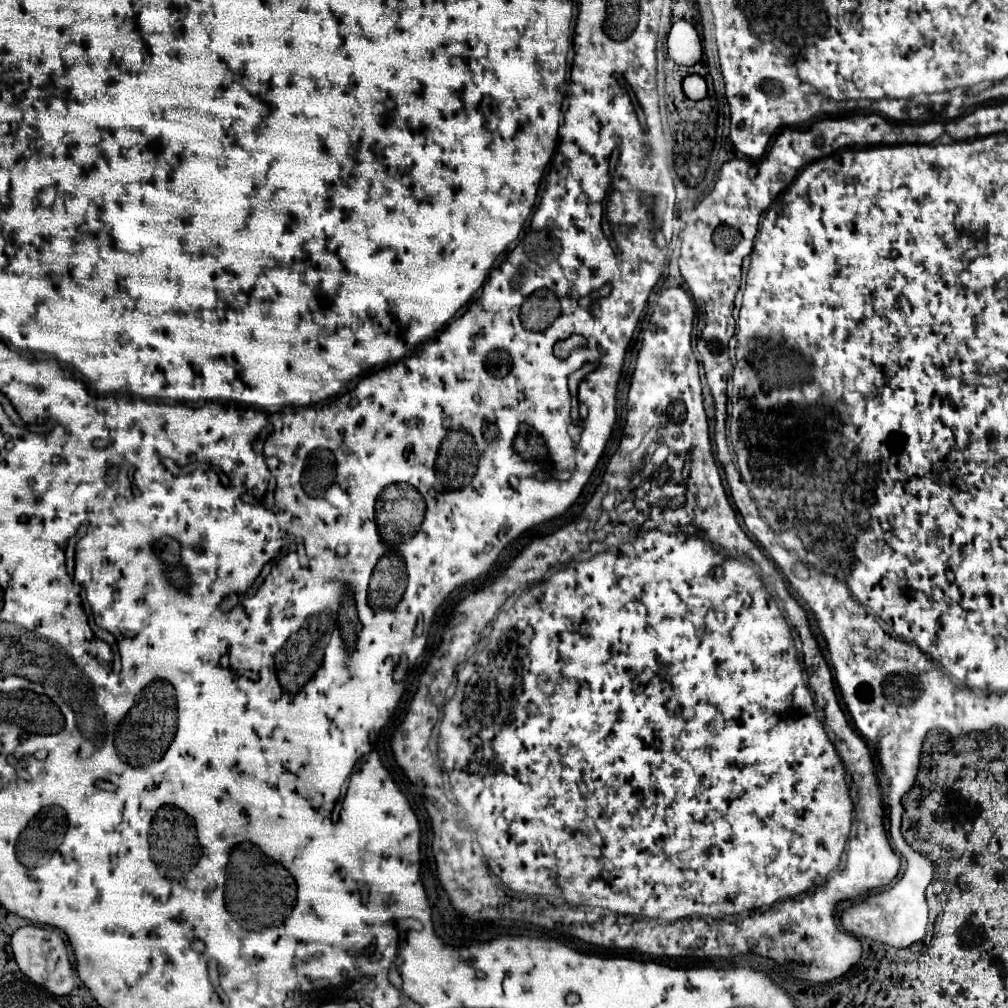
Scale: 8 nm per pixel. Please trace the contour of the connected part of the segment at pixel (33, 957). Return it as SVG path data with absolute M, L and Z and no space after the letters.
M22 927L12 935L12 953L20 971L34 983L42 985L52 995L68 995L74 989L74 971L68 963L68 951L64 939L54 927Z

